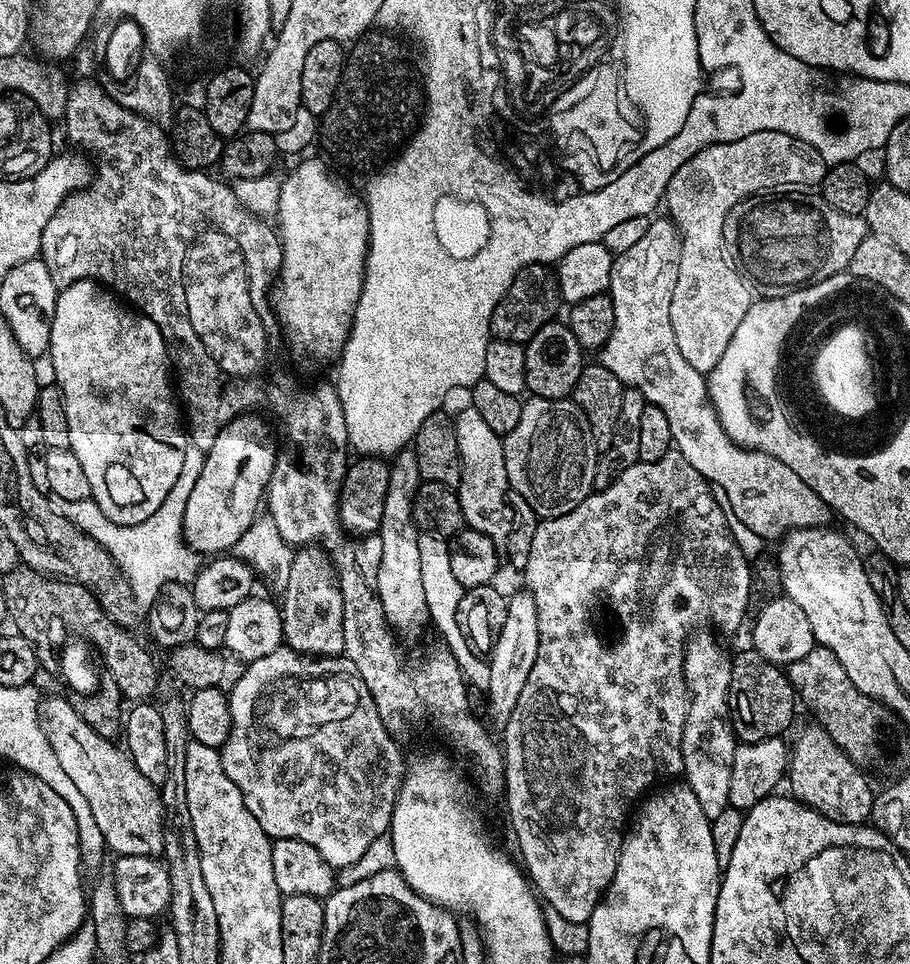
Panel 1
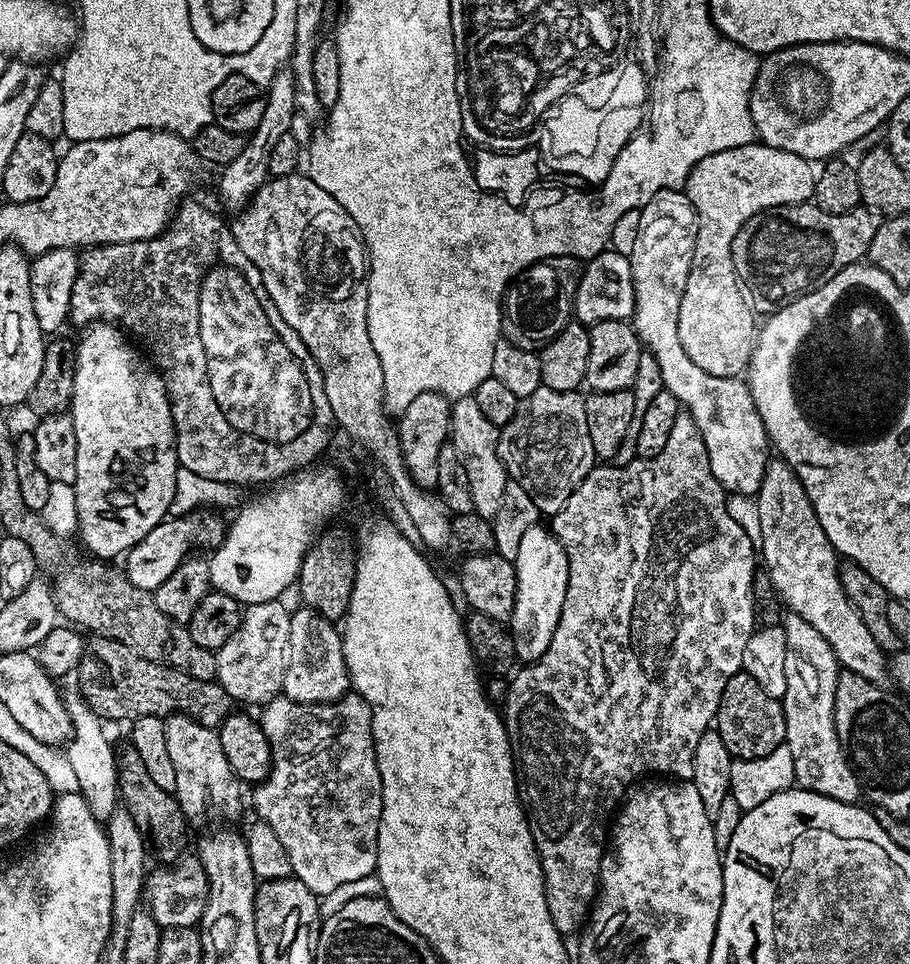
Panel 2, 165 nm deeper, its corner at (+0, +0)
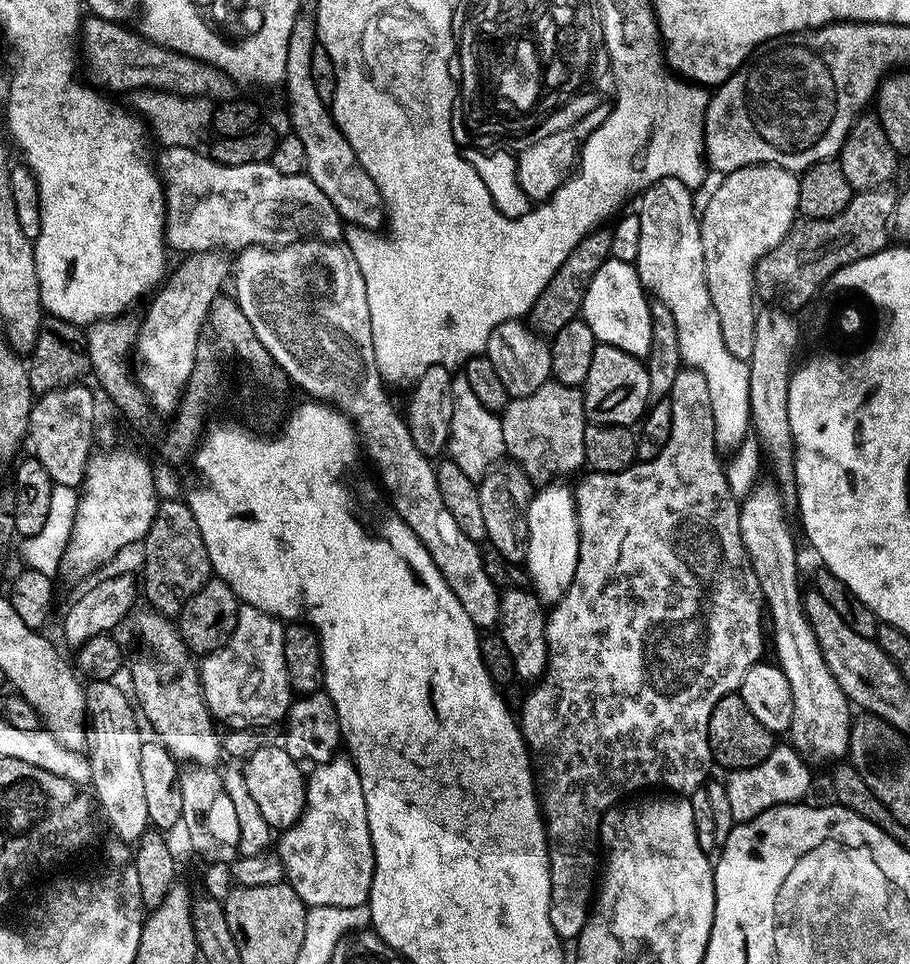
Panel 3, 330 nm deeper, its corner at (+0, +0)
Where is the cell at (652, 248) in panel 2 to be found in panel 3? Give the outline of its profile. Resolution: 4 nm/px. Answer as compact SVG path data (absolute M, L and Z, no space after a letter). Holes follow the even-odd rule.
M663 177L645 188L639 197L638 215L642 222L642 238L638 245L636 272L645 289L662 301L674 314L678 326L678 350L685 365L702 374L710 386L710 406L714 410L716 446L735 450L749 439L752 426L750 406L750 370L748 361L730 354L718 326L718 310L714 310L704 273L704 251L698 219L698 208L692 205L693 189L678 178Z

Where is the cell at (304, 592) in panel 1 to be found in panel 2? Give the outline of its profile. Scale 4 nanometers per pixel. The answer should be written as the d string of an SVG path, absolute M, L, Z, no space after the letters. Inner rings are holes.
M297 607L297 612L290 615L290 638L284 655L284 686L283 695L296 704L332 704L349 695L348 671L346 670L346 658L344 657L344 642L337 625L320 616L314 609Z

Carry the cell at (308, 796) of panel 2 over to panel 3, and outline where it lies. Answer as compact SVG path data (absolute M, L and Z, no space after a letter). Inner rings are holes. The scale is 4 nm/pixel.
M337 754L333 760L328 760L325 764L315 765L306 776L306 802L304 803L304 813L300 816L300 821L294 826L283 829L278 836L280 847L278 853L281 862L284 864L287 883L291 884L293 890L302 898L302 902L309 909L313 908L357 908L367 904L370 886L374 878L374 846L370 842L370 822L366 818L366 797L362 795L362 782L358 778L358 770L352 764L347 755Z

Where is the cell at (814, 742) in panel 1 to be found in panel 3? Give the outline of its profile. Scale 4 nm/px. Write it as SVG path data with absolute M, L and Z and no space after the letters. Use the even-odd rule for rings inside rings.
M772 482L757 483L749 496L743 497L740 504L742 546L764 595L766 612L770 617L770 644L776 647L775 663L786 674L790 694L794 698L790 743L805 761L813 765L824 764L827 760L840 762L848 755L854 712L842 686L834 682L834 674L830 674L830 666L826 666L826 658L822 658L822 650L804 613L800 568L796 565L796 540L788 525L784 503L785 497Z

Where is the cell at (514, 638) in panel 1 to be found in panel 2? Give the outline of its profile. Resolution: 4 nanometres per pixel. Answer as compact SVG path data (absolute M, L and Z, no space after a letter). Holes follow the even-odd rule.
M537 526L526 530L518 554L516 565L516 601L510 621L510 631L516 659L531 662L542 658L554 638L558 618L562 618L562 602L566 602L568 585L568 555L564 552L559 538L547 527Z

